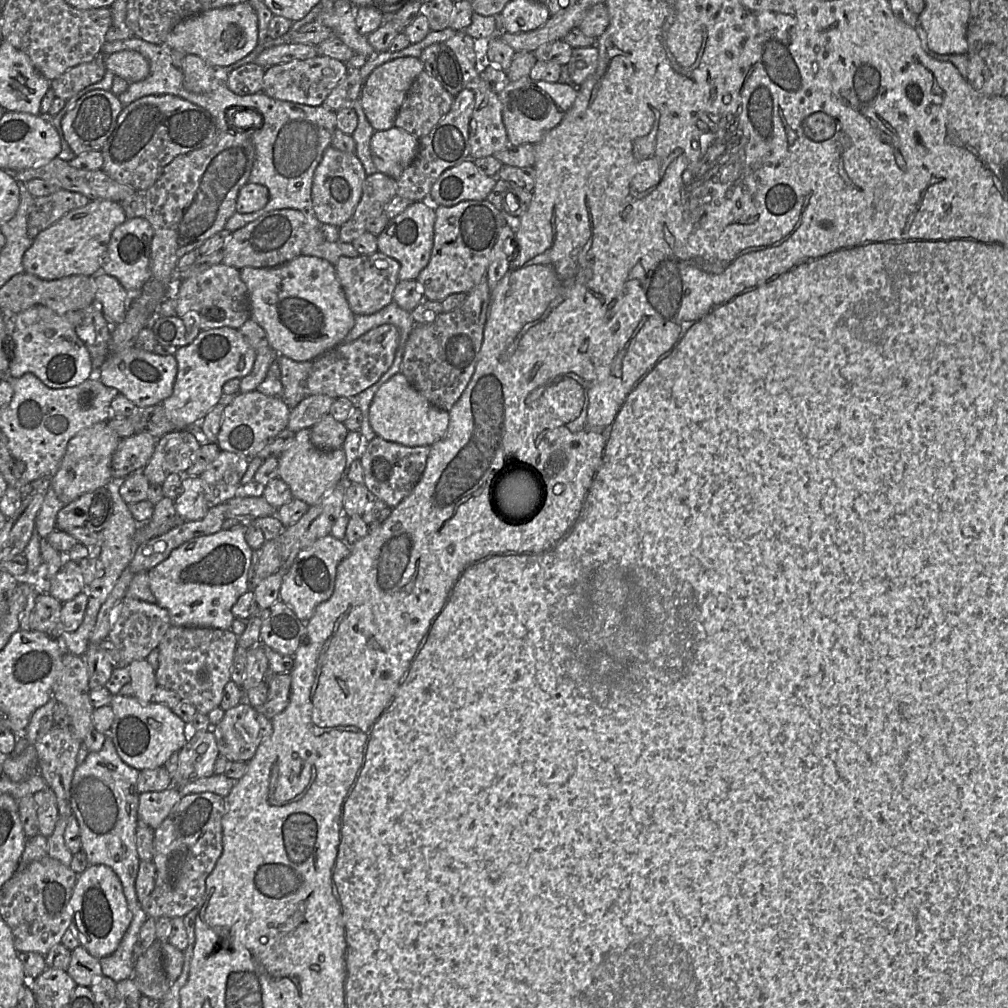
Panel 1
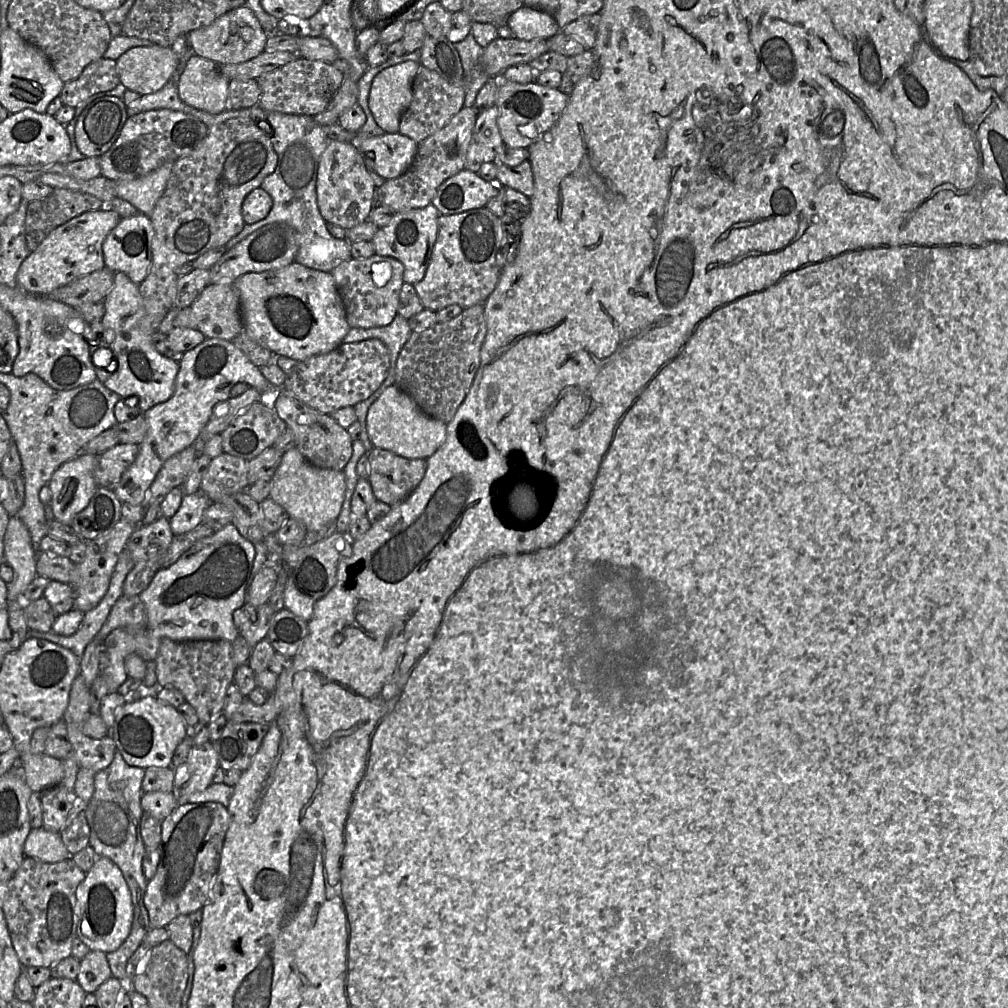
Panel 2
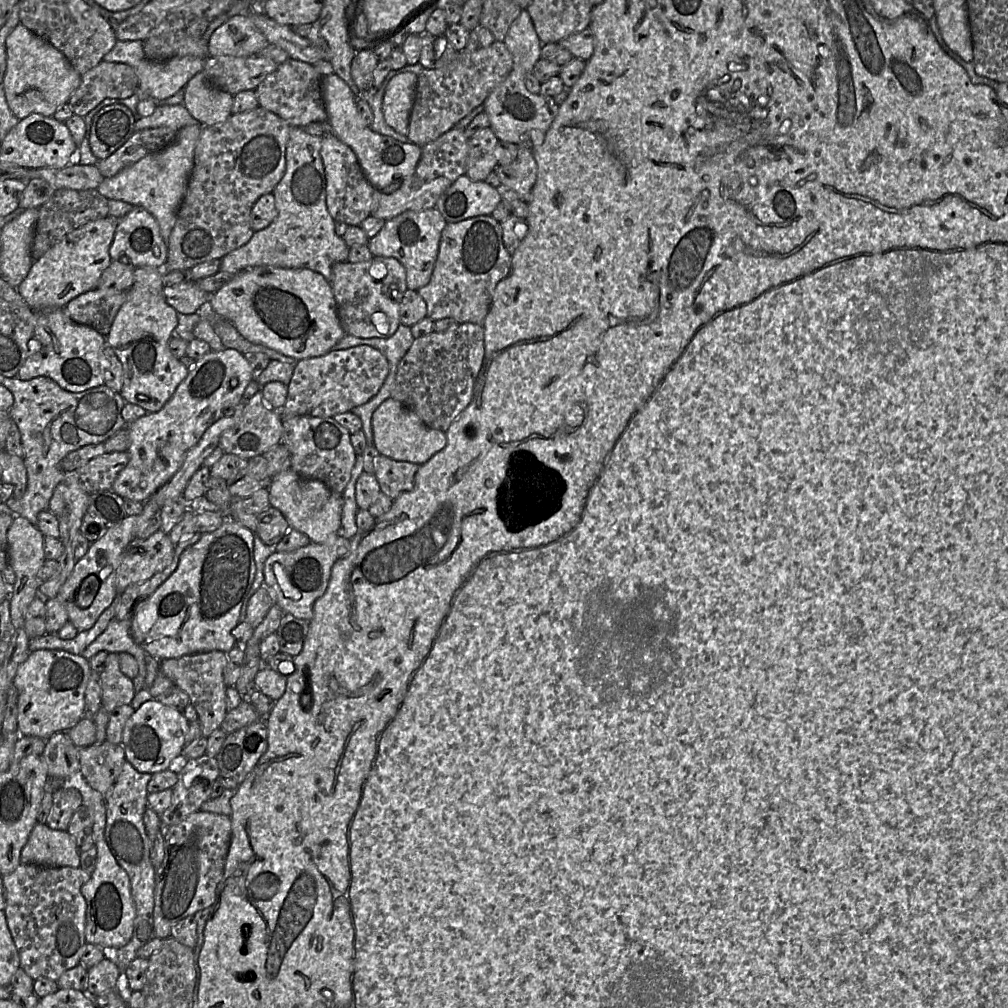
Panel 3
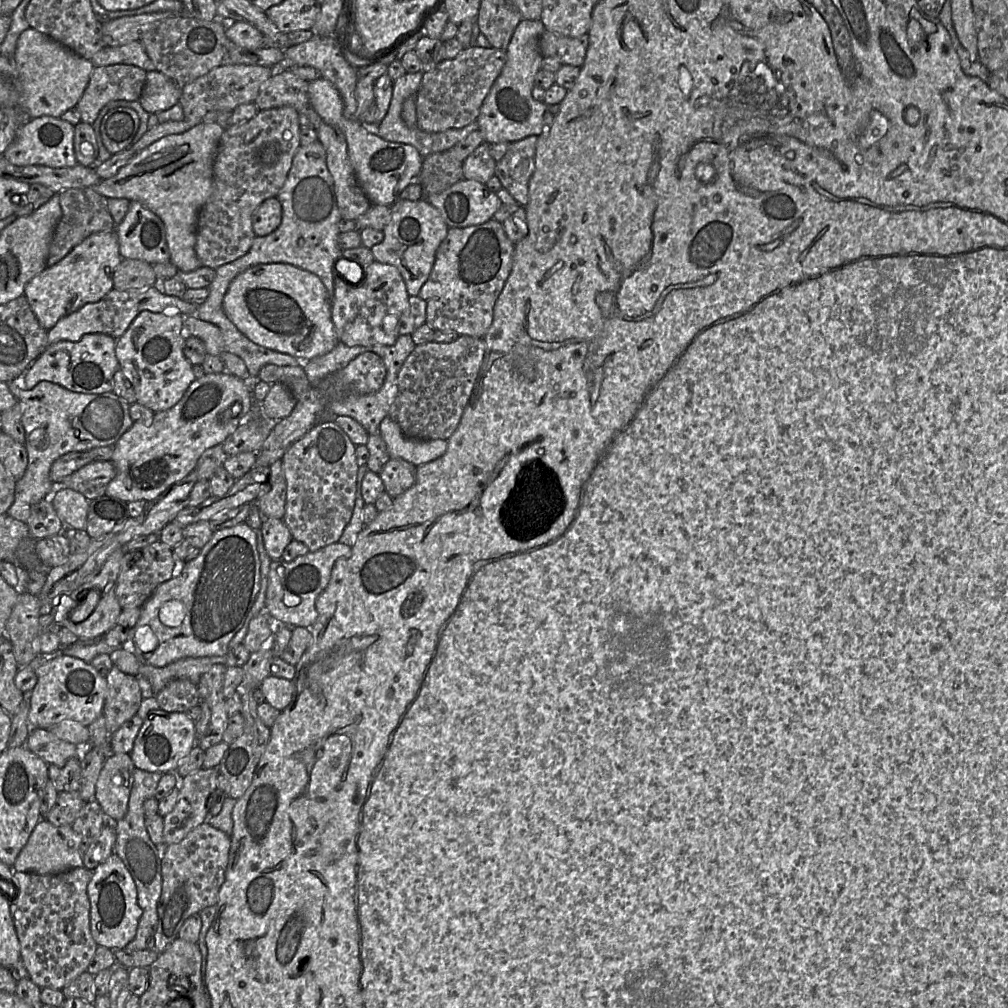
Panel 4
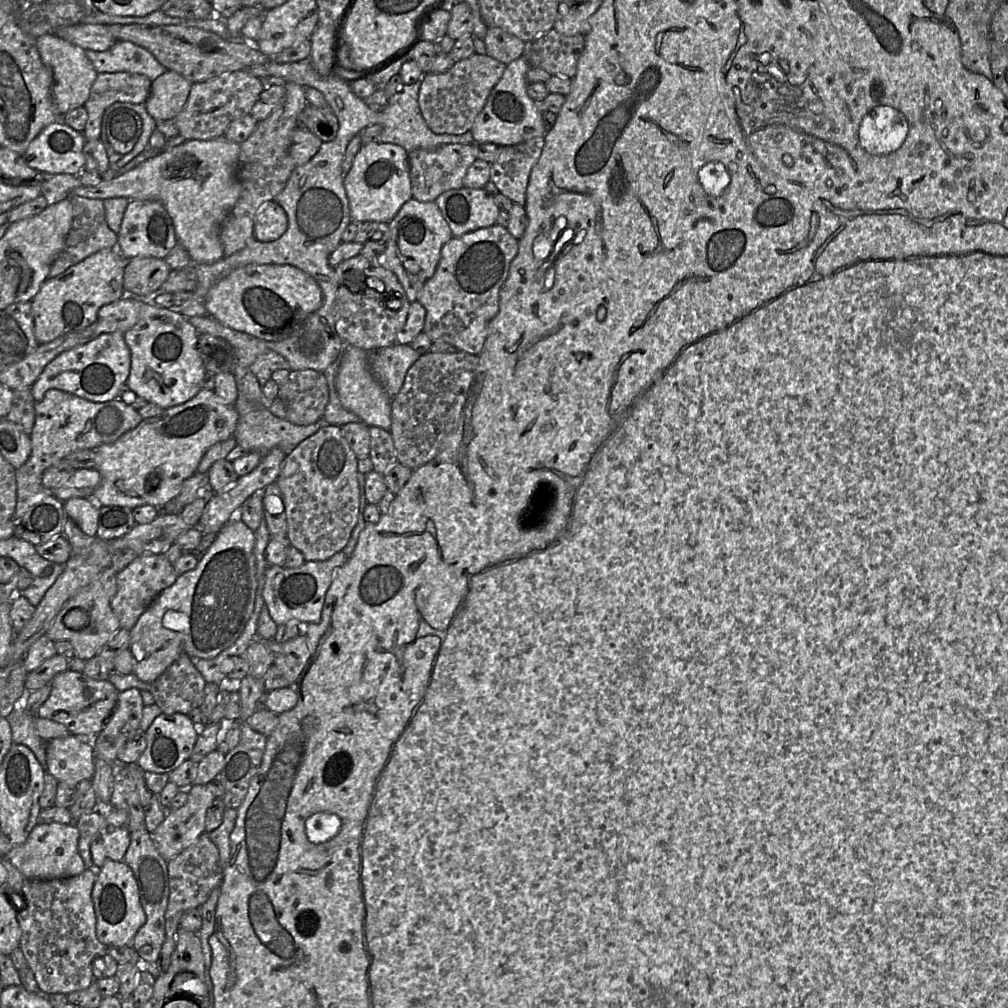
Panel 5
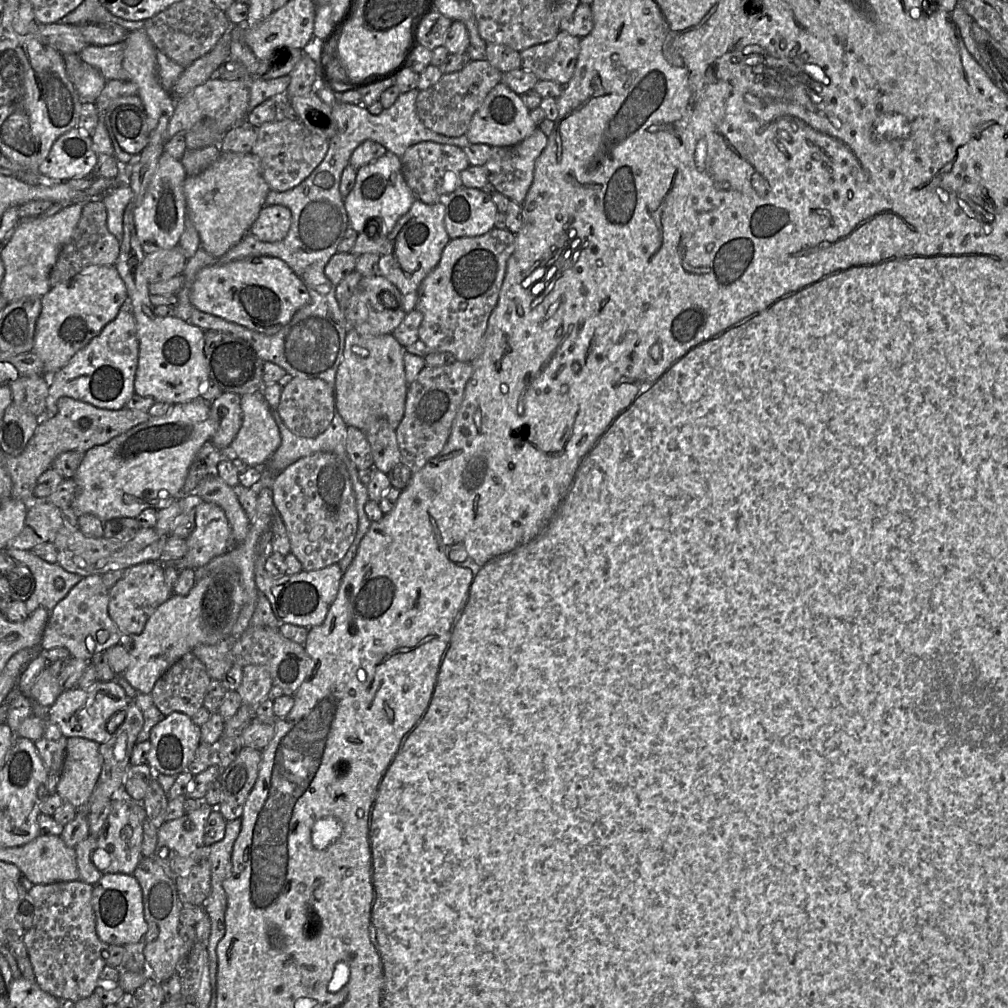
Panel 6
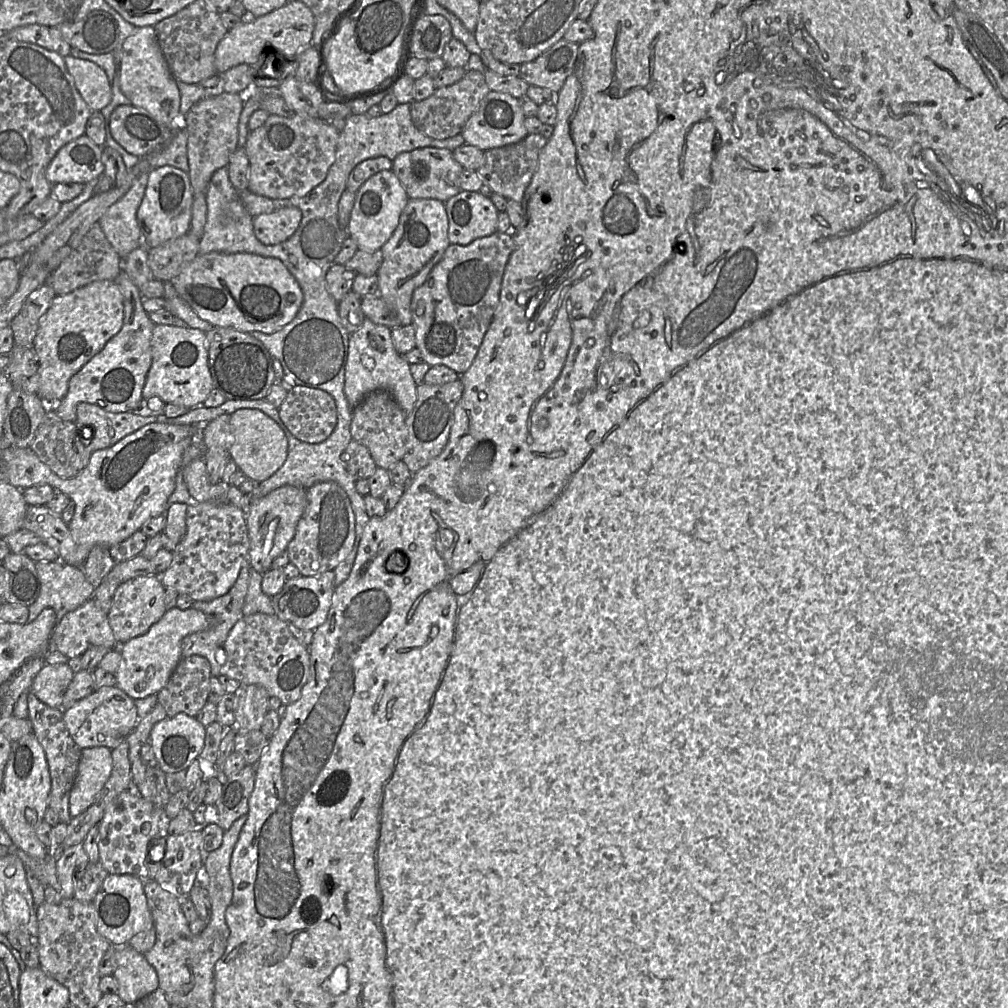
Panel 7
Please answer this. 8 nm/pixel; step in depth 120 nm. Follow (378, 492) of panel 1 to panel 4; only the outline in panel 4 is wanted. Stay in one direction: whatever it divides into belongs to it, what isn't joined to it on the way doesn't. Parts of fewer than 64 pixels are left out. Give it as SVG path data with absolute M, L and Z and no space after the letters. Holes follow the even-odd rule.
M390 458L379 476L385 491L394 499L409 489L416 481L417 467L399 458Z

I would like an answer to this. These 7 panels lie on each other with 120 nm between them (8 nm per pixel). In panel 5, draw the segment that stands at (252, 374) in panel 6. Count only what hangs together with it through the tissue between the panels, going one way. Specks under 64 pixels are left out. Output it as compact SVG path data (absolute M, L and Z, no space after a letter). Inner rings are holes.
M199 334L197 348L207 374L212 377L220 373L233 375L237 356L227 341L209 334Z

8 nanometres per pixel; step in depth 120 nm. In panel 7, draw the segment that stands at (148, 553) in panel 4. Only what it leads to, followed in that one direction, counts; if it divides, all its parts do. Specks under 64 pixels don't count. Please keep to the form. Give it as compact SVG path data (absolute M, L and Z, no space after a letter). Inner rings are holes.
M158 575L140 576L120 584L115 590L108 613L109 625L117 644L147 633L150 627L162 618L166 610L165 587Z

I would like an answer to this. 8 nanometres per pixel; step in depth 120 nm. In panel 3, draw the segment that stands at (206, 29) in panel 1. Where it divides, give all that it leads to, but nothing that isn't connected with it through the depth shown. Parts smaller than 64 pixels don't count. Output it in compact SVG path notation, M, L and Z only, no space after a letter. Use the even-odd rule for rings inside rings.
M239 14L218 27L208 40L210 57L257 55L268 45L248 15Z

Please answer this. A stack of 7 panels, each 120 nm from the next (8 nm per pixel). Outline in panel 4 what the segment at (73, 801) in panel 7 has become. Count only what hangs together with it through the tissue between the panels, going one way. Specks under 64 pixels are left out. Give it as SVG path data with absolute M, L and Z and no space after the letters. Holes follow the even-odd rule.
M49 729L30 731L25 746L47 764L63 767L73 757L80 756L82 746L59 739Z

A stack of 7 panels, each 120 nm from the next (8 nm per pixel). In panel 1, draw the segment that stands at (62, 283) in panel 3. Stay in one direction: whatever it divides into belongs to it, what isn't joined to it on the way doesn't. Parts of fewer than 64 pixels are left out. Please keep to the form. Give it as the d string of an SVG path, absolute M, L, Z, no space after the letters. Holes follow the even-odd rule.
M107 199L90 200L83 207L66 213L57 222L40 232L24 253L24 272L44 280L71 275L94 276L101 270L102 259L113 230L127 220L119 202Z

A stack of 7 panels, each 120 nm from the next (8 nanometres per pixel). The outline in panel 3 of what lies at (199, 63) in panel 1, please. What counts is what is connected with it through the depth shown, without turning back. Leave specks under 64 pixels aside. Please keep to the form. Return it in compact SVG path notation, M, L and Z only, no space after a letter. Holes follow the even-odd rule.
M201 71L185 86L183 104L201 126L212 126L231 116L233 96L213 86Z

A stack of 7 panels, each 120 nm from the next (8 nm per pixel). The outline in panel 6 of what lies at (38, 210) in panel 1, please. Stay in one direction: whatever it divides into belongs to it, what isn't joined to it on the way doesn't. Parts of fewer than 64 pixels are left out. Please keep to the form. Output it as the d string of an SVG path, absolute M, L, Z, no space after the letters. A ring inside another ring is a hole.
M91 200L84 203L79 222L69 241L62 247L50 272L50 287L66 282L89 266L115 265L119 252L120 242L107 228L106 208L103 201Z

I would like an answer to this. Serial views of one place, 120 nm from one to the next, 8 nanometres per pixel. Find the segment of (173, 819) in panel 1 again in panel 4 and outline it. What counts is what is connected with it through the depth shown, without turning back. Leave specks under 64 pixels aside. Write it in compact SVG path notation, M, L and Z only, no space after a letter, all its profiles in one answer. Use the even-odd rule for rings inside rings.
M205 821L179 843L162 847L162 892L155 933L155 950L158 953L178 938L179 930L188 917L217 904L218 893L225 880L230 846L231 837Z

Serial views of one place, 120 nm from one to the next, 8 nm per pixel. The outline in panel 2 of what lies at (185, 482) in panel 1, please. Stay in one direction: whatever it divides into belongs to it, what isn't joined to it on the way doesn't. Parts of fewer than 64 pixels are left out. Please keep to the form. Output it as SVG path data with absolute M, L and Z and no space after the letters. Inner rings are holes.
M201 491L194 494L184 494L178 511L169 519L173 535L187 533L201 524L204 511L209 503Z

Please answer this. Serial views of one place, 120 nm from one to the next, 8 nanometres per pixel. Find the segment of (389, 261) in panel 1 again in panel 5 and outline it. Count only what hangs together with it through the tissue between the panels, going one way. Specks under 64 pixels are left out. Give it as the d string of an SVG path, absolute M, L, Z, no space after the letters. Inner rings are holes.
M374 264L369 269L366 269L364 271L363 275L364 275L364 278L358 279L363 282L358 287L352 287L354 290L360 290L360 291L351 291L344 284L338 285L337 293L336 293L336 297L335 297L335 329L346 345L357 346L357 347L363 348L367 351L372 351L372 350L382 348L382 347L389 347L389 346L393 345L394 343L396 343L397 333L402 329L402 327L405 324L405 321L407 319L407 315L409 312L410 301L408 300L408 298L406 296L403 286L399 282L397 276L392 271L390 271L386 268L383 268L381 266L378 266L377 264Z

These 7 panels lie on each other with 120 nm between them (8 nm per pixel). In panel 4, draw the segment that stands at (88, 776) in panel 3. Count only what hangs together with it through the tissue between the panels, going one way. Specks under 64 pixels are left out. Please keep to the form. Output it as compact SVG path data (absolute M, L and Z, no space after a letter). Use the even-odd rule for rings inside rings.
M113 753L101 769L95 799L110 822L123 819L127 813L135 768L130 754Z

